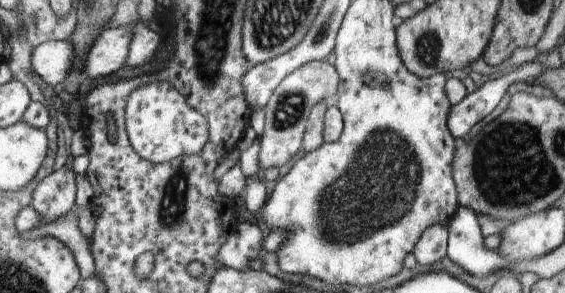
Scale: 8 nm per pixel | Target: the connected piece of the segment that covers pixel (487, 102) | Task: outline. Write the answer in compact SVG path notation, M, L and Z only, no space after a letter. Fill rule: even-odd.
M515 69L500 78L483 83L474 92L466 95L460 102L451 105L446 118L446 125L448 131L451 133L451 136L454 139L461 140L461 138L463 138L463 136L465 136L465 134L467 134L467 132L469 132L475 124L477 124L477 122L481 122L481 120L483 120L483 118L485 118L485 116L487 116L487 114L489 114L491 110L499 104L499 101L503 98L507 87L512 82L520 80L521 78L519 78L519 72Z

